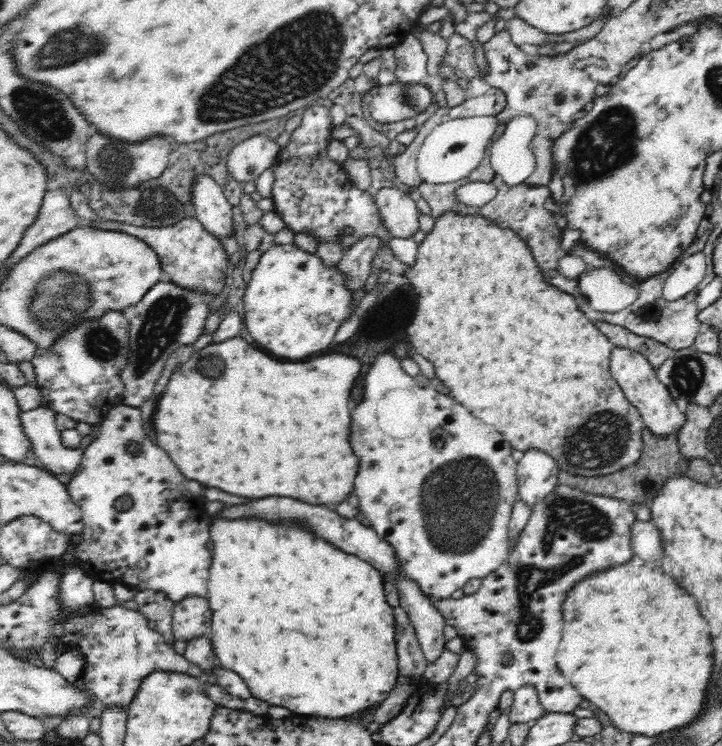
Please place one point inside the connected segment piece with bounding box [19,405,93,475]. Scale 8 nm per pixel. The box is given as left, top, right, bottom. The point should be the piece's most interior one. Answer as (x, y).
(38, 424)

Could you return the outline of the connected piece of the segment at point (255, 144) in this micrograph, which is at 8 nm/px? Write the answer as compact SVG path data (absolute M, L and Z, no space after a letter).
M252 136L232 146L226 167L236 183L256 181L264 170L274 165L281 147L267 136Z

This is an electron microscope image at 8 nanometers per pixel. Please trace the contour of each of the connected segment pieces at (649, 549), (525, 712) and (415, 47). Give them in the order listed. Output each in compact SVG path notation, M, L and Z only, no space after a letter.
M636 519L631 528L632 552L648 564L657 564L663 557L663 540L658 527L650 521Z
M524 685L514 691L513 704L508 716L510 724L533 723L544 714L544 707L538 699L538 690L534 685Z
M414 34L407 35L394 47L396 78L402 84L423 84L429 80L429 52L424 50Z

